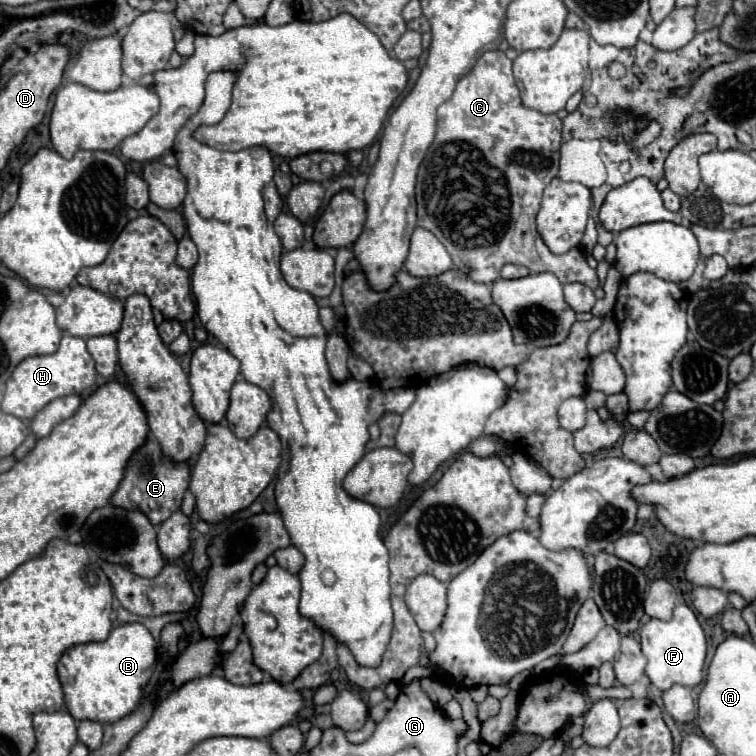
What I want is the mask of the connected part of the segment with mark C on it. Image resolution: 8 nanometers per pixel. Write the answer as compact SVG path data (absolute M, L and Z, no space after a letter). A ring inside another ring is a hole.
M491 50L491 52L485 52L475 68L463 76L457 86L455 86L455 92L453 96L439 106L437 110L437 136L433 140L433 144L429 146L421 166L419 166L419 174L417 174L417 224L421 228L427 228L429 232L433 232L439 242L447 248L449 256L453 258L453 264L455 268L467 272L467 276L473 280L473 282L483 282L483 284L489 284L493 280L499 278L499 272L505 264L519 264L519 266L527 266L533 274L539 274L539 272L551 272L559 278L561 284L569 284L569 282L581 282L581 284L587 284L589 288L597 288L599 286L599 280L597 280L597 272L587 264L581 248L571 248L569 252L565 254L553 254L543 238L539 236L537 228L535 228L535 216L539 212L539 204L541 204L541 196L543 196L543 190L545 186L557 176L557 170L559 170L559 146L561 146L561 120L555 116L555 114L541 114L537 110L529 110L521 104L521 98L519 98L519 88L515 84L515 78L513 78L513 72L511 72L511 60L501 52L501 50Z

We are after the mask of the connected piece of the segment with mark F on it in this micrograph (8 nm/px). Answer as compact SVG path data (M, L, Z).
M679 604L673 612L671 620L651 618L639 628L639 646L647 658L645 674L651 684L659 690L667 690L673 684L681 686L697 686L703 680L703 664L707 656L707 640L705 632L697 620L697 614L687 606Z

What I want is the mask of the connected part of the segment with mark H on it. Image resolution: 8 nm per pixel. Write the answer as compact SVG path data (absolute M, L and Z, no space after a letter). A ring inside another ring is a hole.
M63 328L60 329L62 331L61 344L55 354L25 358L15 368L11 378L7 380L5 398L1 402L1 408L5 414L13 414L21 420L31 420L51 400L69 396L69 394L81 394L95 384L97 372L95 372L95 362L91 360L89 352L85 348L87 338L77 338L77 336L71 336L69 332L63 332Z

